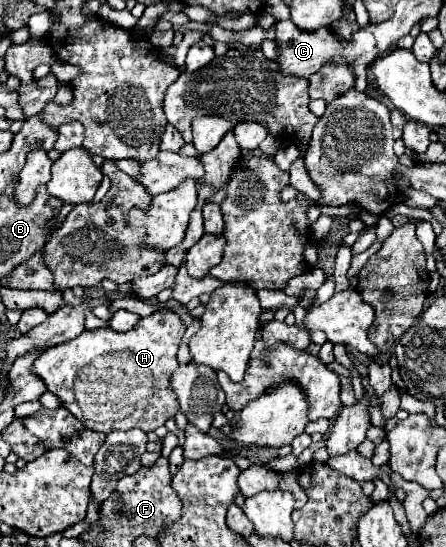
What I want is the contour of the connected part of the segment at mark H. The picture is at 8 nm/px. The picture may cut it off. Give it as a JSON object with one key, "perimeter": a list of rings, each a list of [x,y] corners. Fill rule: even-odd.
{"perimeter":[[[157,311],[149,317],[143,317],[127,333],[117,333],[109,327],[83,331],[79,337],[47,349],[47,353],[43,353],[39,361],[35,361],[35,373],[43,377],[43,381],[47,383],[47,389],[63,401],[65,409],[69,409],[77,419],[85,417],[83,421],[85,427],[93,431],[101,431],[105,435],[111,431],[129,431],[135,427],[149,433],[165,425],[179,411],[175,393],[171,393],[169,377],[179,367],[177,347],[183,333],[185,333],[185,323],[177,313]]]}

